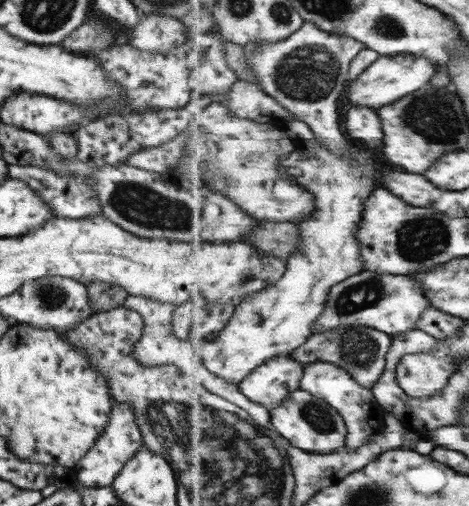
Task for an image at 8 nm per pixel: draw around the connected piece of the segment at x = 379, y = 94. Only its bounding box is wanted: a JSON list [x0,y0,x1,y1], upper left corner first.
[346,54,438,108]

